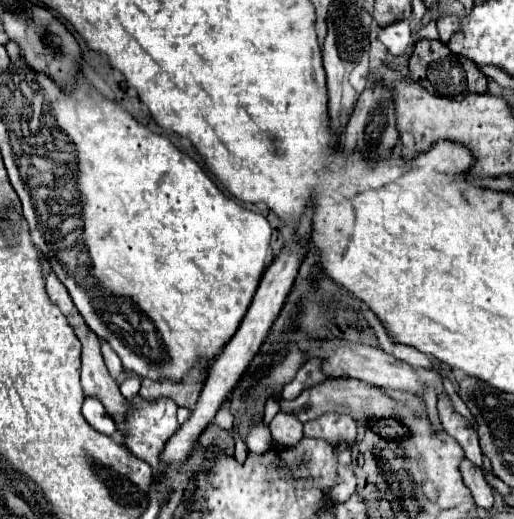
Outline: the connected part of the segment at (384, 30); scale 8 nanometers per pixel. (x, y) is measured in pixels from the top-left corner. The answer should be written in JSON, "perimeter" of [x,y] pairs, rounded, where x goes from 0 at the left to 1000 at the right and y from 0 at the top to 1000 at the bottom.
{"perimeter":[[[770,40],[770,44],[759,44],[751,52],[739,52],[735,79],[743,79],[763,106],[782,106],[790,98],[790,91],[802,83],[798,64],[802,60],[798,60],[794,40],[778,40],[778,44]]]}

